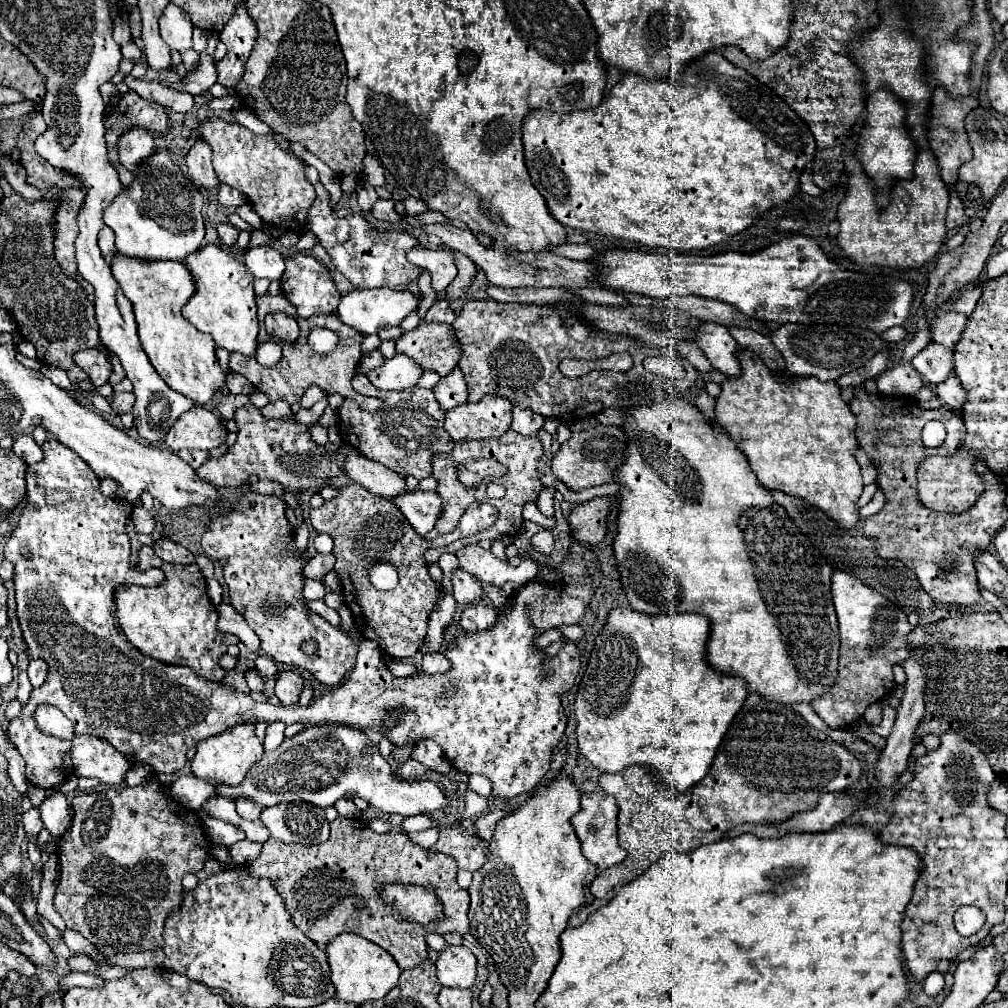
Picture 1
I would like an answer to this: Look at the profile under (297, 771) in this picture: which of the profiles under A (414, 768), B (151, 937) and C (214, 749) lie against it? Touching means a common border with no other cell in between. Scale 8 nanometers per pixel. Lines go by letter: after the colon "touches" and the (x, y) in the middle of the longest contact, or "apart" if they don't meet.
A: touches (406, 779)
B: touches (178, 802)
C: touches (226, 784)

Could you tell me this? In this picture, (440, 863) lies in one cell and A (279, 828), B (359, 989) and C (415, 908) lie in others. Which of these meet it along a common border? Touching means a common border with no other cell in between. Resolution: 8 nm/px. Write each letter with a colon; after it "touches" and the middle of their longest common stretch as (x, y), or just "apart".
A: touches (295, 843)
B: touches (368, 941)
C: touches (397, 907)

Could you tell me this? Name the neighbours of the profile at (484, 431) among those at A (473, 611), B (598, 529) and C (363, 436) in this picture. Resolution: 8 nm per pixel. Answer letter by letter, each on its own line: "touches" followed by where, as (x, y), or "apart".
A: apart
B: apart
C: touches (444, 427)

